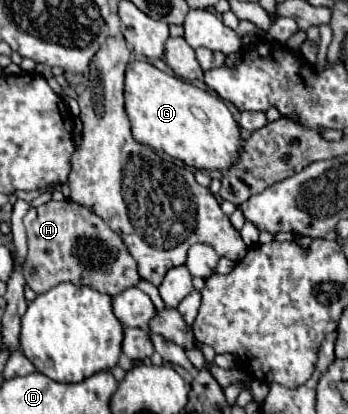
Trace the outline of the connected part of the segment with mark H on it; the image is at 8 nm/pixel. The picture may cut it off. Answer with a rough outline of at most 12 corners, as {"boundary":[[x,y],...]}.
{"boundary":[[86,206],[28,210],[24,278],[108,296],[136,286],[122,238]]}

